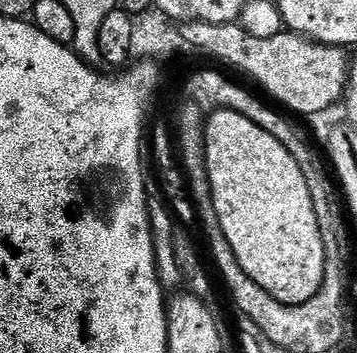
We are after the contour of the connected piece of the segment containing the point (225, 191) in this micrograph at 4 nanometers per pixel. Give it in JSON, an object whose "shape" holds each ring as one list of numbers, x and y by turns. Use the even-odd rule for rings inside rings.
{"shape":[[218,110,208,116,207,122,204,124,204,144,205,169,209,174,208,189,212,191,211,209,219,217,219,223,227,237,227,241,239,245,240,254,245,262,244,268,247,277,251,277,251,281,255,281,255,285,267,289,267,293,271,293,271,297,275,297,275,301,279,301,283,305,303,305,307,301,311,301,311,297,315,297,319,293,327,278,325,243,320,223,316,217,315,205,312,201,312,190,307,187,307,177,303,173,303,169,295,161,295,157,291,157,291,153,285,148,284,142,273,137,267,129,255,124,254,121,245,117,243,113,230,110],[265,243,273,243,273,263,253,263,257,259,257,254,265,255,268,253,269,247]]}

